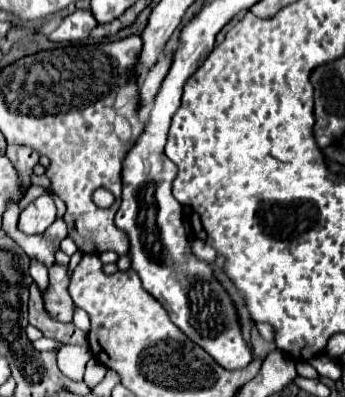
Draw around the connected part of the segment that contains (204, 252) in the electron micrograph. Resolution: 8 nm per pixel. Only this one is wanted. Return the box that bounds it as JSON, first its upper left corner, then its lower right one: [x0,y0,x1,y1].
[190,241,216,263]

